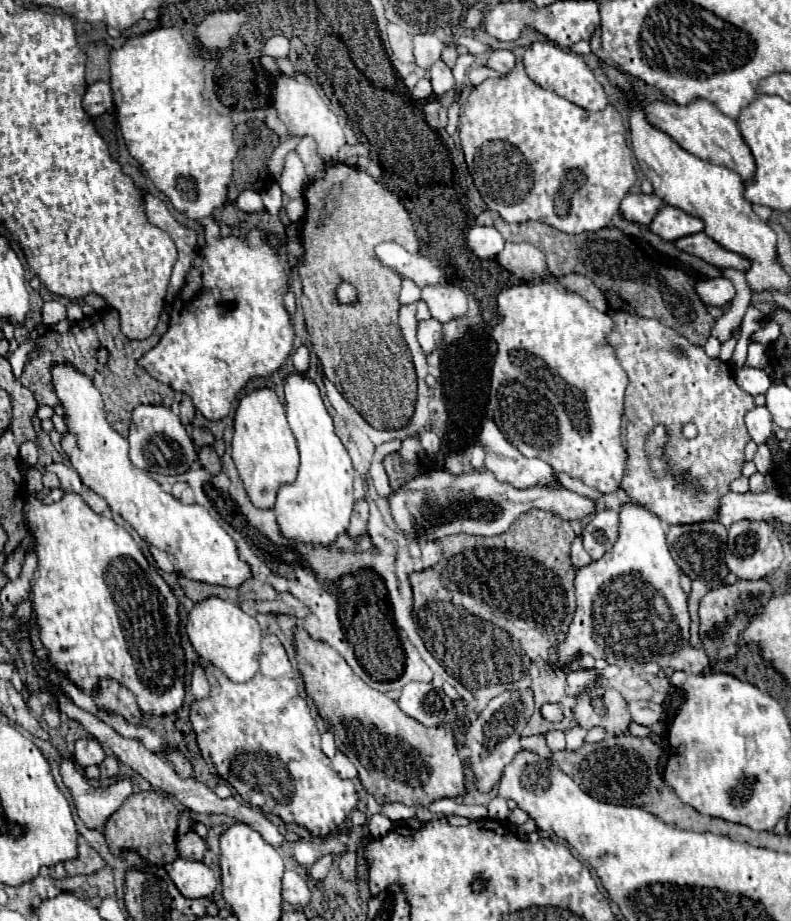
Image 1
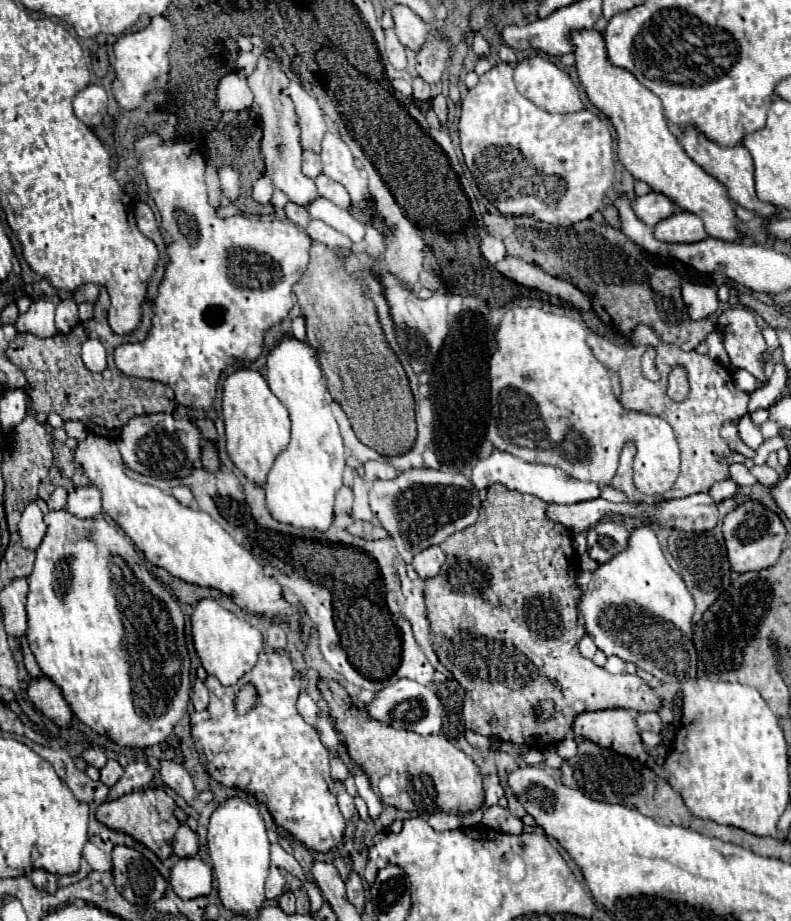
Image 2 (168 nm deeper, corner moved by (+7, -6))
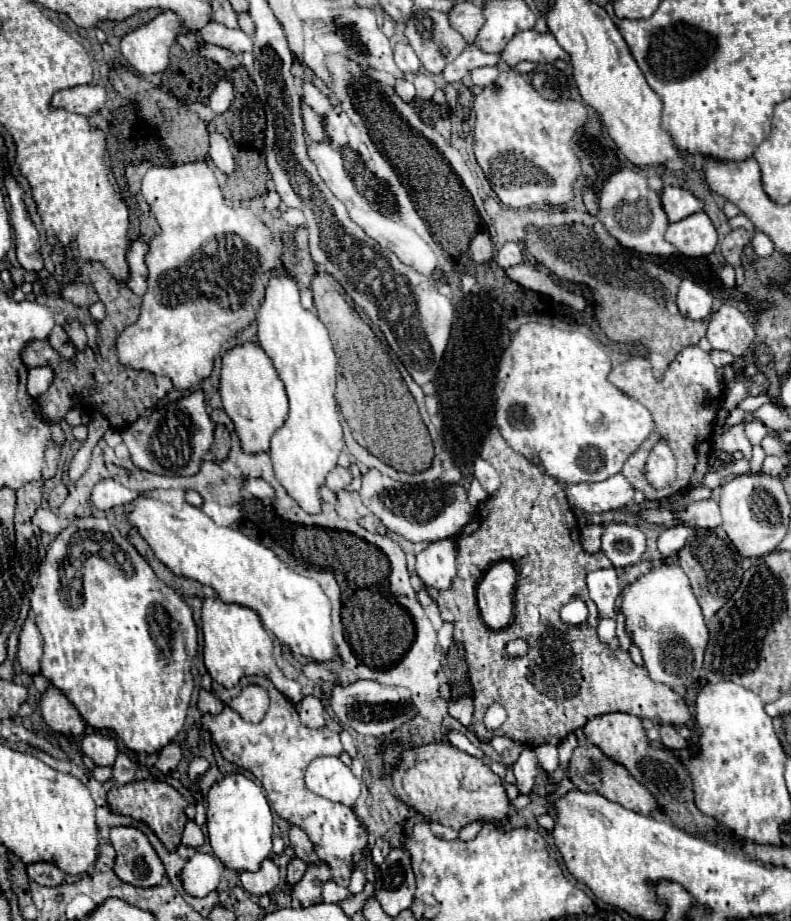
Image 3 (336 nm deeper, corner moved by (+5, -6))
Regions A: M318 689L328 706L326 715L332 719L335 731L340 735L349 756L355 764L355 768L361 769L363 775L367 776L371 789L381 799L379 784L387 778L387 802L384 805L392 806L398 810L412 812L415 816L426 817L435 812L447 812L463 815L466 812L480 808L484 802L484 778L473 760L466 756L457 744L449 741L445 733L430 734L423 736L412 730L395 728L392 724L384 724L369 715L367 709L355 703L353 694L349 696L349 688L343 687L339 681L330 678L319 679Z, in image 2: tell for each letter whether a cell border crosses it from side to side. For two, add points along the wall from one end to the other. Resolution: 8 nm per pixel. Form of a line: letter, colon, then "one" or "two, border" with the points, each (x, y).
A: one

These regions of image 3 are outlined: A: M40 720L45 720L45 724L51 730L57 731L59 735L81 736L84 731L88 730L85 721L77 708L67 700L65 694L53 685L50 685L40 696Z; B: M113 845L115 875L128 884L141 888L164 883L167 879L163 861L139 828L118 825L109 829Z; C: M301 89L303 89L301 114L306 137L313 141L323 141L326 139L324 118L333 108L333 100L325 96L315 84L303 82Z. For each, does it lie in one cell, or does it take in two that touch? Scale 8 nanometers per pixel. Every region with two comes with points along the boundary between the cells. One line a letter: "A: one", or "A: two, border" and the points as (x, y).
A: one
B: one
C: two, border (303, 103), (309, 105), (323, 119)

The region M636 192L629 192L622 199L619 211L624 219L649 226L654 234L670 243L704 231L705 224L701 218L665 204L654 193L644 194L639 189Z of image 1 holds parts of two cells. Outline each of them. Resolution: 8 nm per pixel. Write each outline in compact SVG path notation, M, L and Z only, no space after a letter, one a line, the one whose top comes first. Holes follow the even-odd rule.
M639 189L629 192L620 204L621 216L636 224L643 224L649 226L654 220L656 214L665 205L664 201L656 196L656 194L644 194Z
M665 204L649 224L649 228L654 234L671 243L683 236L703 232L705 224L701 218Z

